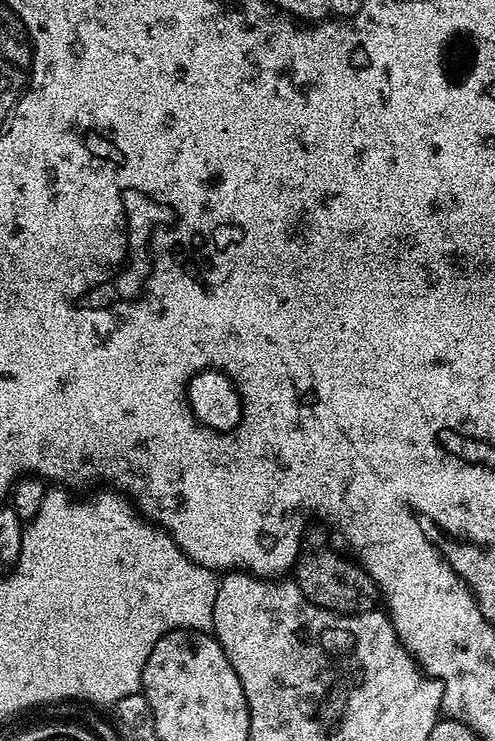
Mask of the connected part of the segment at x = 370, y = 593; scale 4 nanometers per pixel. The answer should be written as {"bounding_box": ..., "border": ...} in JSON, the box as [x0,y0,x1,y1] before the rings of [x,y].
{"bounding_box":[294,548,380,614],"border":[[[316,548],[313,552],[305,551],[294,569],[296,584],[302,590],[302,594],[310,598],[310,602],[331,612],[351,614],[373,611],[380,600],[380,591],[374,578],[370,578],[370,574],[359,562],[345,556],[332,548]]]}

